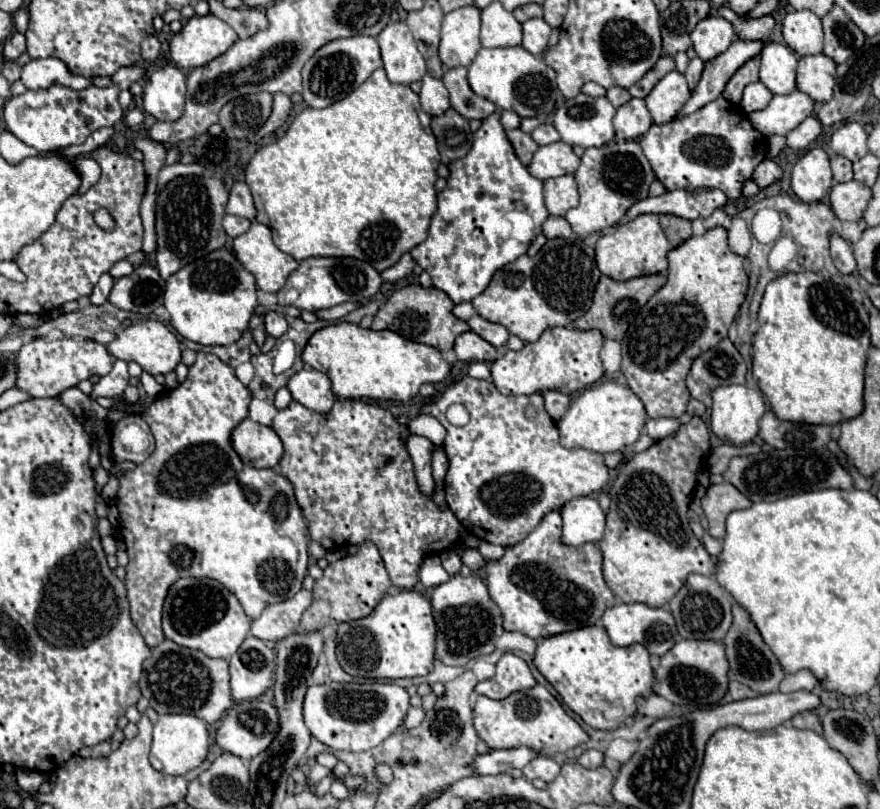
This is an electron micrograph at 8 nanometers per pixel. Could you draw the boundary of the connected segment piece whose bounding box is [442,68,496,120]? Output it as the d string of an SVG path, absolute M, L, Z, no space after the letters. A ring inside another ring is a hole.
M452 68L444 74L442 82L450 92L450 106L466 120L484 120L496 112L496 106L472 92L466 80L466 68Z

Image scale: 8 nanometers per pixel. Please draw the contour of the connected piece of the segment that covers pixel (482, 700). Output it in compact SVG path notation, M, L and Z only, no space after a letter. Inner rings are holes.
M540 684L530 690L512 692L504 700L478 696L474 708L474 728L490 748L504 750L504 748L528 746L536 752L542 752L542 756L550 758L564 754L566 750L584 744L588 740L588 734L580 728L580 724L572 716L568 716L562 704Z

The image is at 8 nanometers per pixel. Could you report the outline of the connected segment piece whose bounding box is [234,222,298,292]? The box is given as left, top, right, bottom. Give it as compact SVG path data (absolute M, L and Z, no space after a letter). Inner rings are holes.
M252 222L250 230L234 240L234 252L244 268L254 274L258 288L264 292L278 292L286 284L288 274L298 266L292 256L274 246L272 230L260 222Z

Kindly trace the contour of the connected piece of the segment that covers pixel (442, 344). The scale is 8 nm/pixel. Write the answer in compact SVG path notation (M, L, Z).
M406 286L402 290L396 290L388 302L378 310L372 322L372 330L392 330L408 340L422 342L428 346L434 346L438 350L450 350L454 346L454 340L458 334L468 332L470 326L462 320L458 320L452 314L454 302L438 288L422 288L422 286Z

